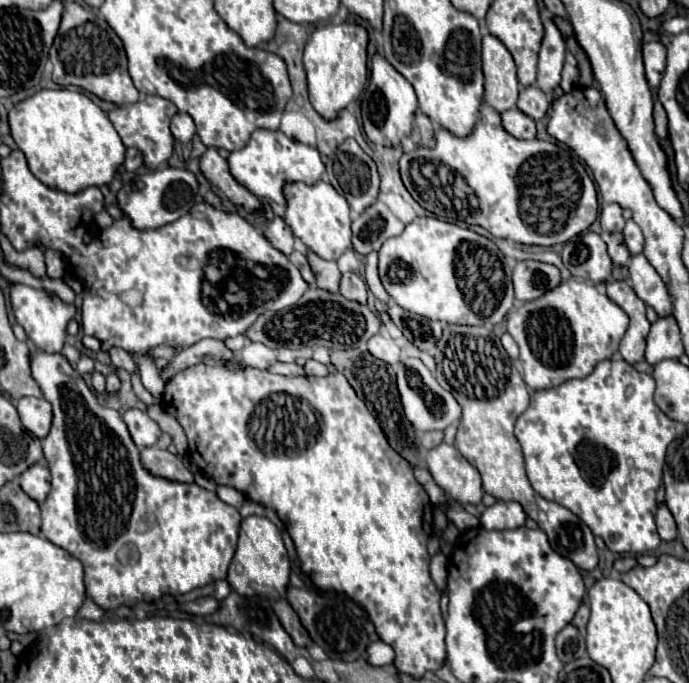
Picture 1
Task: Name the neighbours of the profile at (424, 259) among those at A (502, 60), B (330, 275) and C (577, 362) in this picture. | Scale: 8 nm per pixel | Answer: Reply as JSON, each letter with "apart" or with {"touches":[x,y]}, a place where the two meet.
{"A":"apart","B":"apart","C":{"touches":[509,312]}}

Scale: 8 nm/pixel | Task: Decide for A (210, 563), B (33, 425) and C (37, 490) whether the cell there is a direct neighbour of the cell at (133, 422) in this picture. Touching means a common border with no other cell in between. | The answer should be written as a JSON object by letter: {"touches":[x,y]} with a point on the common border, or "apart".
{"A":{"touches":[130,433]},"B":"apart","C":"apart"}

